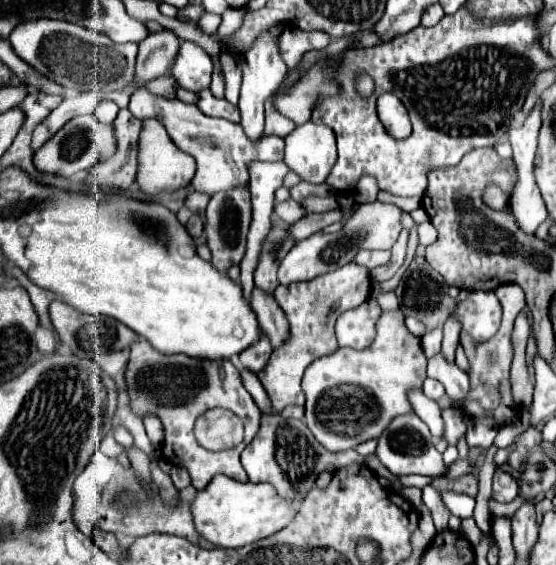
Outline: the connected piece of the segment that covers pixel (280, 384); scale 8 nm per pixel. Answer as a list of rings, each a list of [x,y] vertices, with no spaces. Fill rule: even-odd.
[[[347,263],[345,267],[331,271],[329,275],[319,275],[309,283],[293,283],[289,287],[277,285],[275,299],[279,301],[281,309],[289,319],[291,335],[283,347],[273,351],[267,367],[261,371],[261,375],[257,375],[261,385],[269,393],[277,413],[281,413],[287,405],[305,405],[305,395],[301,391],[301,379],[305,369],[315,359],[337,351],[339,347],[335,337],[337,317],[343,311],[349,311],[365,303],[365,299],[369,299],[369,293],[371,293],[369,271],[357,263]]]

